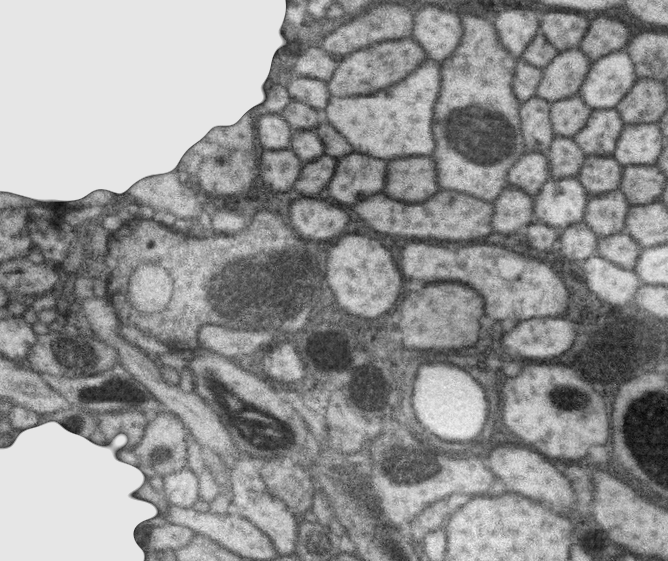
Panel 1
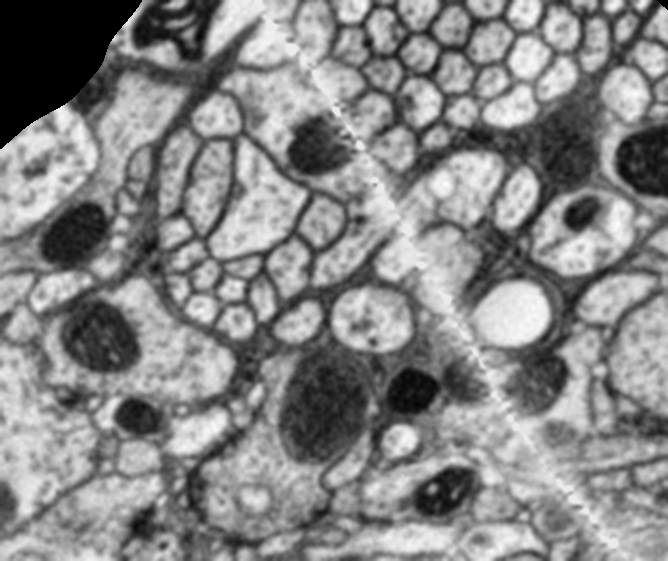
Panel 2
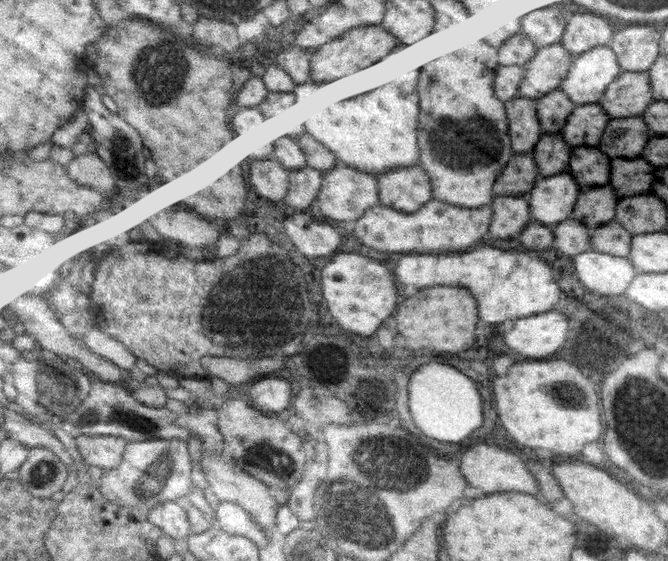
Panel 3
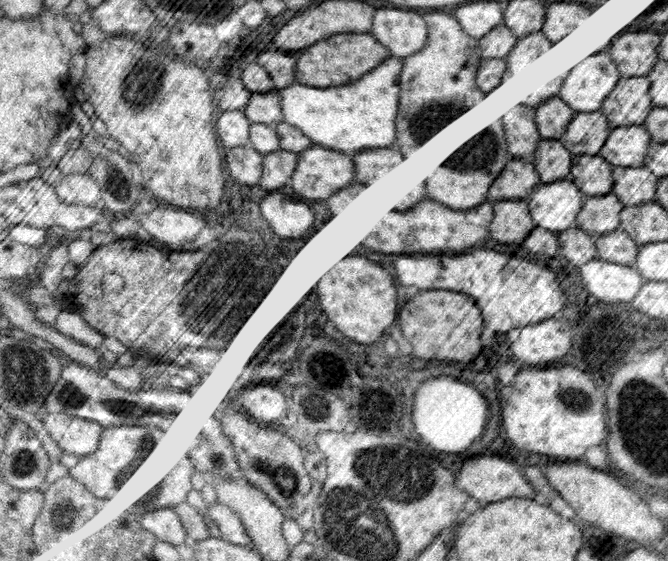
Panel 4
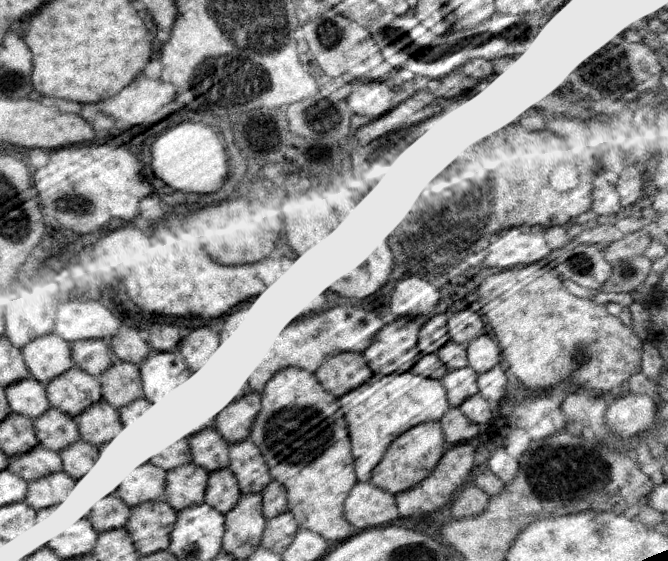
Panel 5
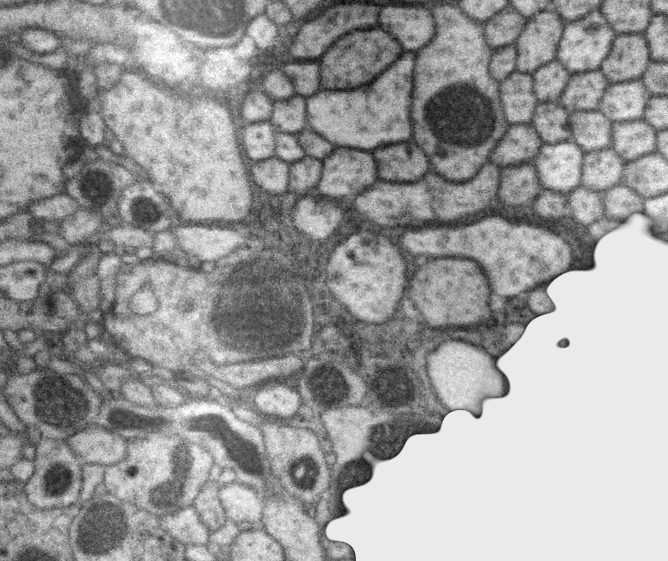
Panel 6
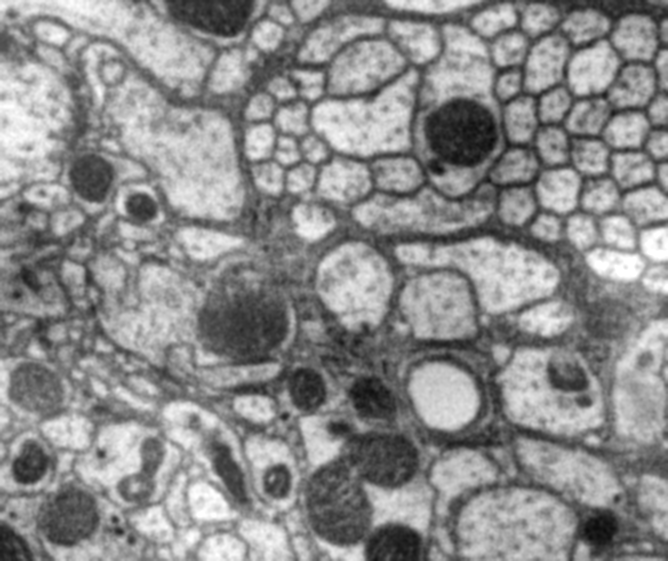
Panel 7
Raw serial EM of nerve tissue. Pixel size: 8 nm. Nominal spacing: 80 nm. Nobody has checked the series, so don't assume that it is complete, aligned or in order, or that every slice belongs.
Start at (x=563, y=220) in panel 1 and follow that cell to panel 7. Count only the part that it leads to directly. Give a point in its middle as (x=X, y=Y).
(x=559, y=190)

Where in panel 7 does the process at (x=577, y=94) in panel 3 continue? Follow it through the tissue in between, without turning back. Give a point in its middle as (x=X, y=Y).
(x=594, y=69)

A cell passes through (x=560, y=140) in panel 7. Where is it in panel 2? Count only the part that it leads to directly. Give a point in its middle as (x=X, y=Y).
(x=388, y=72)

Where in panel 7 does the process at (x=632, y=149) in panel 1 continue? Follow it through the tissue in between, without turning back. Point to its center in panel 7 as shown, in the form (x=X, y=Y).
(x=625, y=131)

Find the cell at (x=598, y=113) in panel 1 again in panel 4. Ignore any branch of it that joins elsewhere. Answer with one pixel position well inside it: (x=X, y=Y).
(x=587, y=136)

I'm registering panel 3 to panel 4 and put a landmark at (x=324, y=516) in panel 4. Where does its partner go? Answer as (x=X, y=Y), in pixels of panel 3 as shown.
(x=320, y=502)

